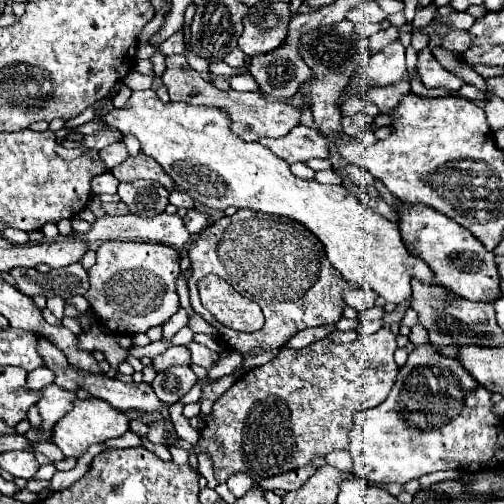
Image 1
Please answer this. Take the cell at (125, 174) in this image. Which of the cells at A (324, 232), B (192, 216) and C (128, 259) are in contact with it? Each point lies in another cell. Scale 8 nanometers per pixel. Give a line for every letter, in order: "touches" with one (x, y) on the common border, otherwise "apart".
A: touches (160, 165)
B: apart
C: apart

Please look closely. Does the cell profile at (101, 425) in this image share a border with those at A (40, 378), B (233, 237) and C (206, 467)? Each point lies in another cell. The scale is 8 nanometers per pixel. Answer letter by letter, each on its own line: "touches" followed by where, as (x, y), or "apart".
A: apart
B: apart
C: apart

